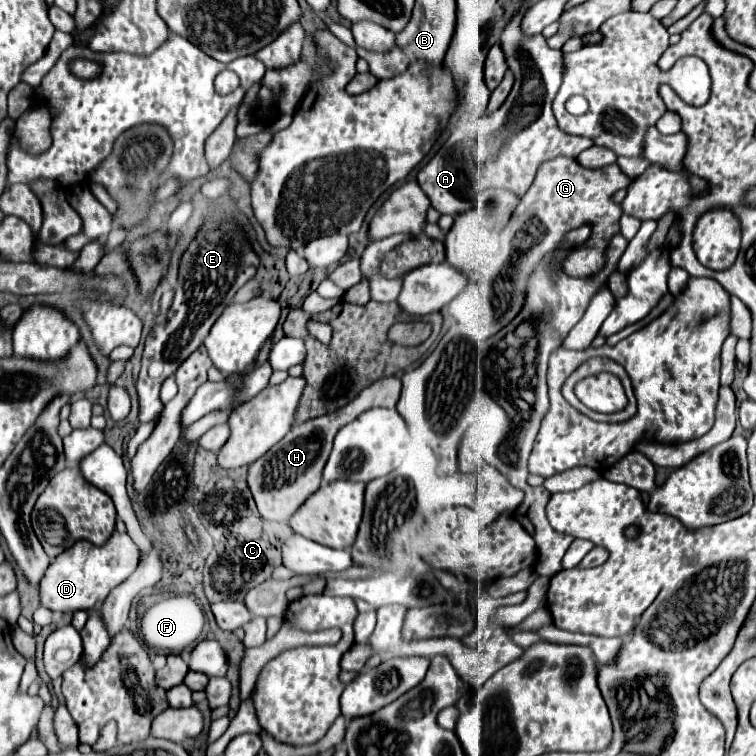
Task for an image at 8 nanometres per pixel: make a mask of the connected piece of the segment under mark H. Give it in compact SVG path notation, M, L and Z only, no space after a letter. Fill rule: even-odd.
M398 377L380 379L372 383L370 387L366 387L356 399L352 399L352 403L348 403L340 411L294 425L290 433L280 443L276 443L276 447L272 447L272 451L268 451L256 463L250 465L248 485L250 485L250 491L254 495L260 515L264 515L264 519L288 521L294 515L294 511L320 487L322 469L330 455L334 435L344 425L348 425L350 421L354 421L358 415L362 415L364 411L372 407L396 407L400 389L402 389L402 381Z

